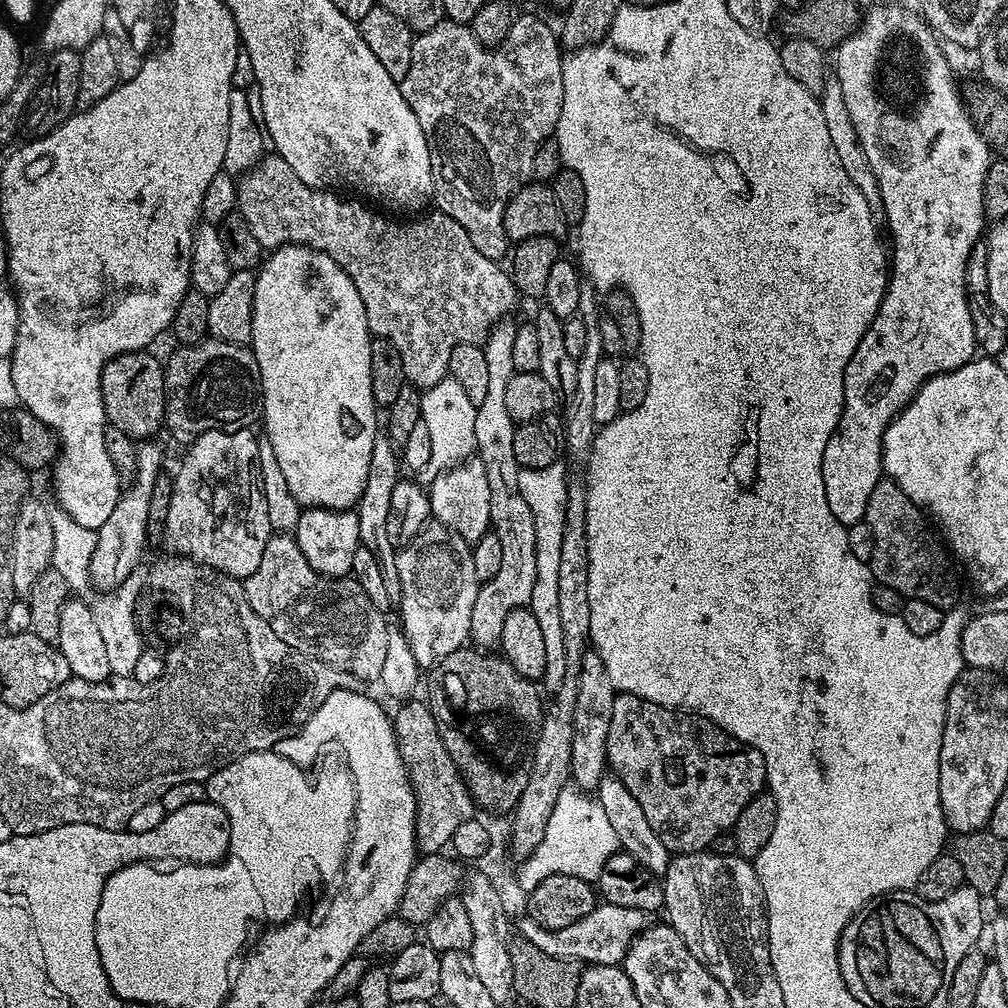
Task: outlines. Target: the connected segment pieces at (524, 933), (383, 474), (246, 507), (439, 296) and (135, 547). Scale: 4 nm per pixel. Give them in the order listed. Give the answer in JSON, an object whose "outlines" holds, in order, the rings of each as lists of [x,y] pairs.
{"outlines":[[[[599,903],[596,908],[580,918],[573,925],[563,927],[562,930],[550,930],[538,926],[538,922],[521,919],[519,935],[523,939],[534,942],[538,950],[542,950],[551,957],[559,960],[574,960],[580,964],[614,965],[619,967],[628,952],[632,941],[647,927],[648,916],[640,910],[628,906],[614,906]]],[[[377,435],[374,450],[370,450],[370,470],[366,470],[366,486],[360,495],[360,503],[354,511],[358,518],[358,534],[363,548],[370,550],[374,558],[382,566],[382,574],[386,578],[386,594],[389,601],[400,599],[400,583],[398,582],[398,566],[396,565],[397,549],[390,534],[386,534],[386,521],[390,519],[390,497],[394,495],[394,486],[402,478],[402,460],[397,449],[393,448],[387,435]]],[[[236,426],[231,430],[215,428],[206,434],[202,434],[194,441],[193,444],[187,445],[184,461],[180,464],[176,476],[172,480],[172,497],[170,498],[170,514],[166,514],[166,522],[162,525],[166,537],[166,544],[169,544],[171,551],[178,556],[186,556],[189,560],[196,560],[200,564],[205,564],[211,568],[217,568],[218,571],[224,572],[227,576],[235,576],[237,578],[246,578],[250,574],[254,574],[254,570],[258,570],[258,562],[262,562],[262,550],[266,550],[266,542],[274,535],[271,528],[269,515],[267,514],[266,498],[263,497],[263,484],[260,481],[259,472],[259,439],[244,426]]],[[[275,154],[265,155],[251,171],[241,175],[236,189],[238,210],[242,214],[242,218],[246,218],[246,222],[250,222],[250,230],[254,234],[254,238],[258,238],[261,249],[275,250],[284,244],[301,244],[334,258],[334,262],[338,262],[338,266],[342,266],[342,270],[346,270],[346,274],[350,274],[350,282],[354,282],[358,295],[362,298],[362,306],[366,306],[366,322],[373,337],[386,338],[386,342],[390,342],[390,346],[394,346],[394,350],[398,350],[398,354],[402,354],[402,370],[404,371],[405,381],[411,384],[413,388],[421,390],[434,386],[439,380],[448,375],[450,350],[454,350],[454,346],[480,344],[488,339],[488,333],[492,331],[495,324],[499,324],[501,320],[509,315],[508,311],[515,306],[516,300],[518,301],[518,293],[516,287],[512,285],[512,277],[505,269],[504,272],[500,269],[501,265],[497,261],[478,254],[478,249],[474,247],[474,242],[470,242],[466,230],[462,230],[462,226],[458,226],[458,222],[454,222],[454,218],[450,218],[445,212],[431,210],[432,212],[425,211],[415,218],[400,219],[393,218],[383,211],[361,202],[359,199],[356,200],[343,200],[340,194],[335,191],[306,186],[306,182],[302,182],[302,178],[298,178],[298,174],[294,174],[294,170],[290,170],[290,166],[286,166],[284,159]]],[[[149,438],[136,445],[136,472],[130,483],[121,491],[118,506],[114,506],[110,518],[95,529],[96,545],[93,557],[90,558],[89,574],[91,587],[98,590],[111,590],[119,587],[124,579],[141,567],[140,559],[144,556],[144,548],[149,547],[148,515],[150,514],[150,494],[154,492],[154,482],[162,474],[160,468],[164,464],[164,452],[156,445],[155,439]]]]}

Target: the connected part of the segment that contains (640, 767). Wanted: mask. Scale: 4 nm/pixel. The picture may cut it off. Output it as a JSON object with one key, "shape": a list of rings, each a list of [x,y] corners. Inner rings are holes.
{"shape":[[[617,692],[614,714],[610,717],[610,734],[606,734],[607,767],[634,794],[646,822],[662,838],[669,854],[703,852],[711,849],[718,834],[731,830],[738,814],[755,796],[765,791],[768,775],[762,754],[726,734],[706,716],[697,716],[674,708],[663,708],[649,700],[640,700],[629,692]]]}

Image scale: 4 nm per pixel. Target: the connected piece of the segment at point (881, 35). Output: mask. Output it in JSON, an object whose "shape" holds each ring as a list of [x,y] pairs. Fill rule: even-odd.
{"shape":[[[876,4],[872,9],[865,11],[862,16],[862,23],[857,27],[856,31],[852,35],[848,36],[841,42],[840,47],[835,49],[834,56],[836,56],[836,68],[834,68],[834,75],[838,78],[838,82],[842,82],[842,95],[846,97],[846,106],[850,109],[850,122],[854,122],[854,130],[858,130],[858,138],[862,142],[862,150],[866,154],[866,158],[870,162],[870,170],[874,170],[874,174],[878,178],[878,190],[880,191],[880,197],[884,203],[884,214],[882,217],[883,223],[888,223],[888,228],[892,231],[892,248],[890,244],[890,271],[888,273],[888,289],[881,295],[880,309],[878,314],[874,318],[874,322],[870,322],[870,326],[866,330],[866,334],[858,342],[858,346],[854,350],[854,354],[850,358],[850,362],[846,366],[844,371],[844,409],[840,415],[840,421],[836,427],[836,432],[830,438],[830,442],[826,442],[826,454],[822,454],[822,486],[826,490],[826,506],[830,506],[830,510],[834,513],[834,518],[838,518],[838,522],[842,522],[846,526],[853,524],[859,524],[863,521],[864,515],[866,514],[866,502],[870,502],[870,494],[874,494],[874,486],[882,478],[882,465],[884,462],[884,435],[888,429],[888,424],[893,418],[896,417],[900,411],[906,407],[907,404],[916,396],[918,391],[925,382],[932,376],[941,376],[944,372],[956,372],[958,366],[962,366],[966,362],[970,362],[977,355],[978,349],[976,347],[976,339],[974,338],[974,320],[972,319],[972,311],[968,305],[968,287],[964,284],[966,282],[966,268],[968,267],[968,260],[974,254],[976,243],[981,243],[982,233],[986,228],[986,217],[984,214],[984,179],[986,178],[986,170],[990,163],[990,149],[988,143],[980,137],[980,131],[976,129],[976,123],[972,121],[972,117],[968,115],[968,109],[965,101],[962,99],[962,92],[956,89],[956,80],[952,77],[952,68],[948,65],[948,60],[944,57],[944,52],[939,48],[941,45],[938,43],[938,37],[935,32],[929,28],[927,22],[924,21],[924,17],[917,14],[911,7],[903,8],[900,4]]]}

